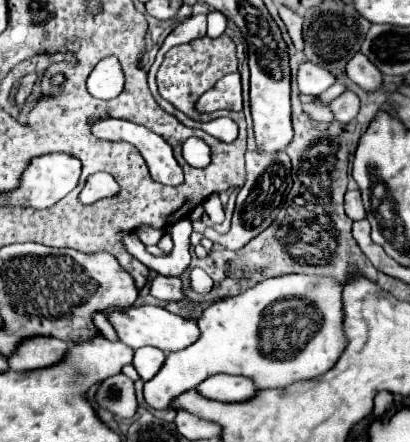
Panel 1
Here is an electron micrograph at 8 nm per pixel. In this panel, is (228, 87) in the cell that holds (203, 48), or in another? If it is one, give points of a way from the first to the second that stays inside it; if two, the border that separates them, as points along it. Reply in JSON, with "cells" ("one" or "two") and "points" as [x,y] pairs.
{"cells":"two","points":[[220,111],[203,114],[195,110],[195,104],[207,90],[214,88],[221,78],[231,76],[232,73],[238,71]]}

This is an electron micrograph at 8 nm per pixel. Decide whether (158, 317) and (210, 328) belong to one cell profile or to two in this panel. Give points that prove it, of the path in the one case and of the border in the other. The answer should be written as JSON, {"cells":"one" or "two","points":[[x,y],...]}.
{"cells":"two","points":[[166,355],[183,350],[183,348],[187,348],[187,346],[194,344],[195,340],[199,339],[200,330],[196,320]]}

